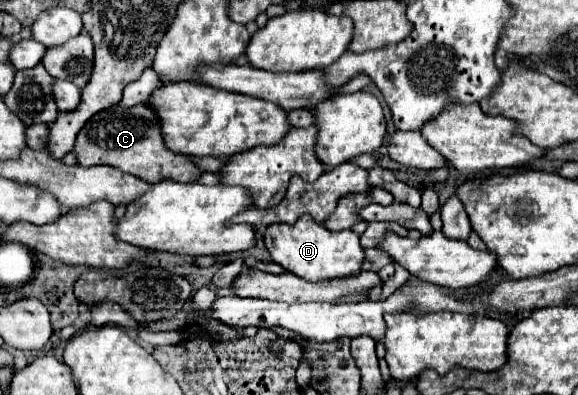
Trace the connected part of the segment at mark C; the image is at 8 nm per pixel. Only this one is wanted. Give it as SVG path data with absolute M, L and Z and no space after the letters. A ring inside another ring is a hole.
M116 104L98 112L78 132L74 152L78 156L80 166L94 164L116 166L122 172L140 176L148 184L154 184L156 180L162 178L172 178L178 182L196 182L202 174L202 170L190 160L190 156L176 154L164 144L160 118L150 104L138 104L132 108Z

